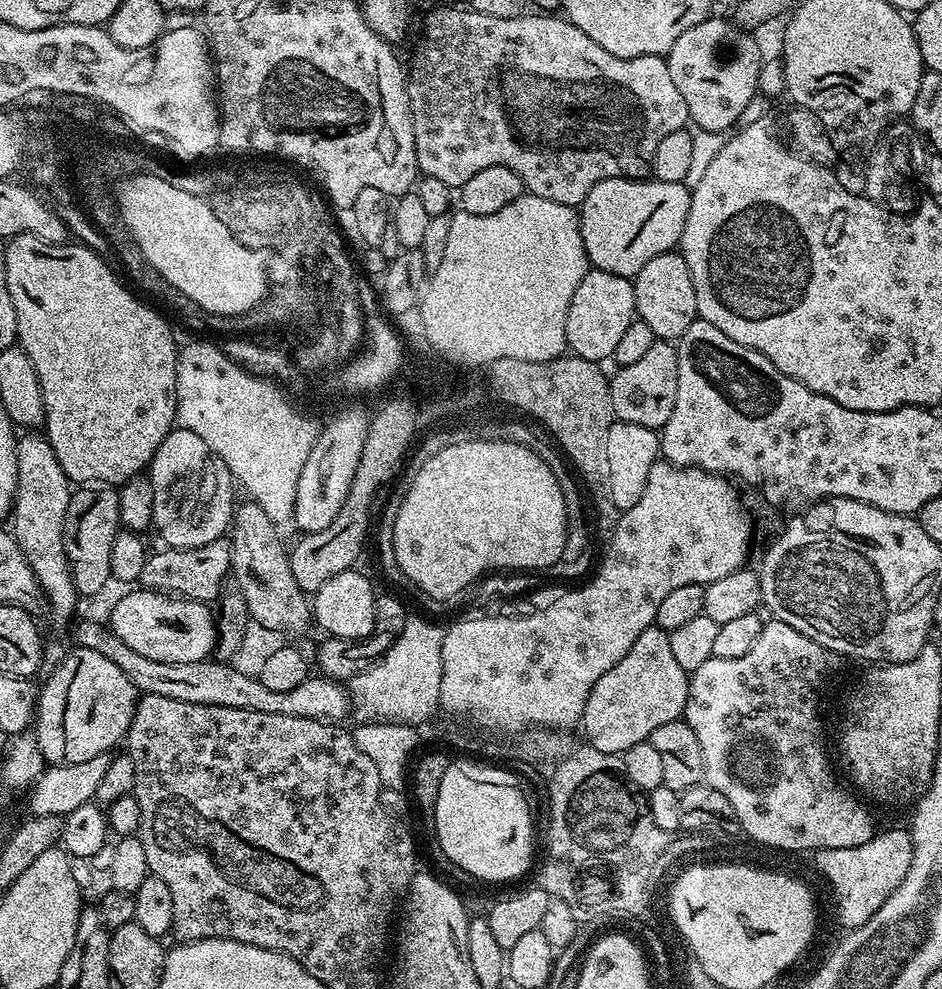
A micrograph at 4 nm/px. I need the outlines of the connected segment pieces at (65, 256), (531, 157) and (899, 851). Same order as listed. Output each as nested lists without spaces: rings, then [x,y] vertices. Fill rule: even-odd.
[[[21,234],[11,237],[6,244],[6,286],[10,290],[10,298],[14,298],[14,310],[18,314],[16,339],[19,347],[23,348],[30,358],[30,362],[34,362],[34,370],[38,370],[38,382],[42,386],[42,402],[44,403],[42,428],[54,454],[58,454],[58,466],[62,466],[69,481],[80,486],[92,486],[97,482],[119,486],[125,480],[141,475],[151,465],[158,446],[166,439],[176,422],[179,345],[176,344],[169,324],[150,305],[143,304],[139,300],[141,297],[131,287],[124,288],[123,282],[112,273],[108,262],[105,257],[99,256],[91,248],[85,248],[79,242],[48,244],[36,236]]]
[[[436,8],[424,20],[424,33],[420,36],[420,45],[412,56],[412,68],[407,69],[408,101],[414,122],[414,150],[416,166],[420,176],[438,178],[446,182],[454,190],[459,190],[478,170],[486,170],[486,166],[506,166],[506,170],[514,170],[518,178],[522,178],[525,189],[538,198],[550,198],[550,202],[562,202],[578,206],[598,186],[598,182],[610,178],[626,178],[627,180],[643,180],[652,176],[654,150],[666,138],[666,134],[681,131],[689,123],[686,102],[682,94],[674,86],[670,78],[668,61],[664,56],[639,56],[638,58],[618,58],[610,54],[610,50],[602,50],[594,38],[582,34],[578,26],[571,24],[567,18],[559,18],[554,14],[521,14],[510,18],[494,18],[490,14],[482,14],[460,8]]]
[[[907,827],[877,831],[870,842],[862,842],[862,846],[838,850],[822,848],[814,856],[817,870],[828,879],[828,884],[836,895],[834,908],[857,923],[860,919],[865,923],[870,922],[870,918],[874,918],[874,914],[882,910],[882,902],[886,902],[886,898],[890,898],[890,894],[894,894],[894,890],[902,886],[913,858],[912,834]]]

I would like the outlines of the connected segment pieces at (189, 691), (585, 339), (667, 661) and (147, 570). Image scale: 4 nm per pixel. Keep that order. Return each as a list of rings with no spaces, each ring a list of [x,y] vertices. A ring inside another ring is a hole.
[[[84,620],[77,626],[75,643],[81,648],[98,650],[98,654],[110,658],[110,662],[122,666],[122,672],[134,682],[137,693],[146,696],[158,694],[162,698],[178,698],[178,702],[234,706],[238,710],[258,710],[262,714],[294,714],[295,717],[329,722],[344,722],[352,712],[349,689],[341,681],[321,674],[309,675],[299,686],[294,686],[294,690],[269,690],[262,686],[257,677],[240,674],[232,668],[231,663],[216,658],[198,662],[154,662],[154,658],[145,658],[131,646],[126,646],[126,642],[122,642],[122,638],[118,638],[118,634],[114,634],[107,623],[99,624],[96,620]]]
[[[589,267],[587,274],[578,282],[578,290],[574,290],[574,298],[570,298],[570,310],[566,310],[566,334],[564,343],[567,351],[573,356],[581,356],[587,360],[604,362],[604,359],[615,357],[618,342],[624,337],[625,331],[637,319],[636,303],[634,302],[634,286],[627,276],[610,274],[606,270]]]
[[[655,626],[642,630],[638,642],[626,650],[626,658],[594,682],[594,690],[590,690],[590,698],[586,698],[582,721],[587,747],[602,750],[602,754],[620,756],[630,750],[630,746],[648,740],[658,726],[683,717],[690,676],[678,666],[668,634]]]
[[[221,538],[206,542],[206,546],[197,548],[161,547],[161,552],[153,551],[146,566],[142,566],[139,583],[152,592],[167,592],[173,596],[187,596],[189,600],[212,602],[221,595],[225,587],[224,579],[229,579],[232,571],[230,562],[231,543]]]

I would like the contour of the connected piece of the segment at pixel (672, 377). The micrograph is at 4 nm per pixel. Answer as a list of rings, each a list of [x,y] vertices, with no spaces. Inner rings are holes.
[[[657,340],[652,343],[650,350],[646,350],[643,358],[638,362],[619,365],[616,373],[610,376],[610,402],[612,403],[613,417],[621,424],[646,426],[647,428],[661,429],[674,414],[674,401],[678,399],[678,354],[676,344],[671,340]]]

